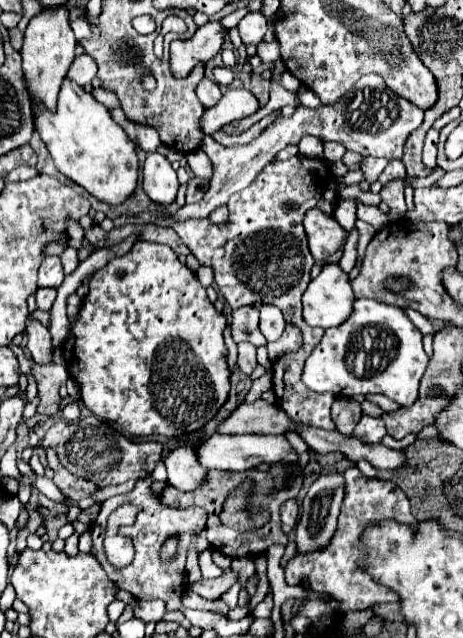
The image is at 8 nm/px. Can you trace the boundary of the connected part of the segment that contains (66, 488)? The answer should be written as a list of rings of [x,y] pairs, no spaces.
[[[46,450],[46,456],[48,456],[48,466],[54,470],[54,484],[66,498],[82,500],[98,490],[98,486],[92,486],[92,482],[88,482],[86,478],[76,478],[64,466],[60,466],[54,450]]]

